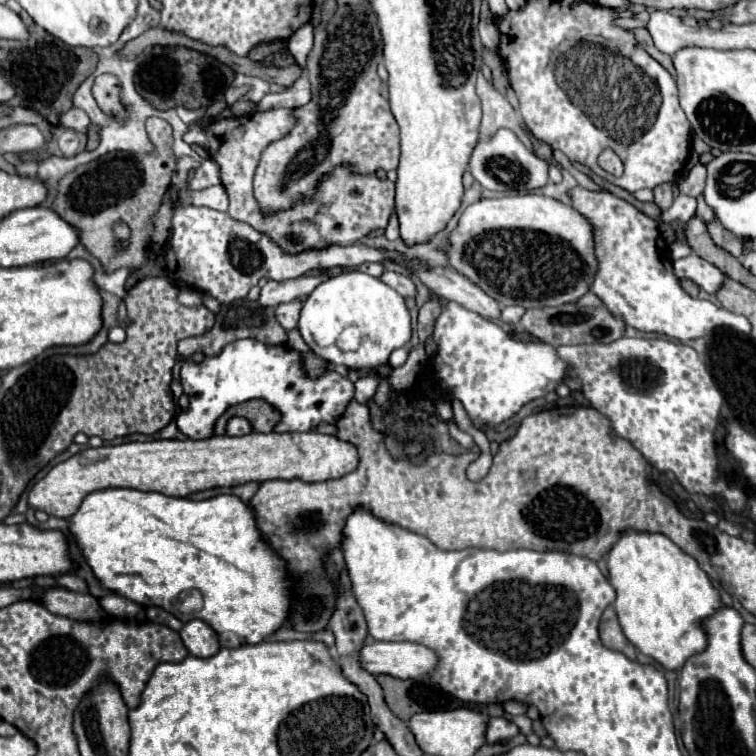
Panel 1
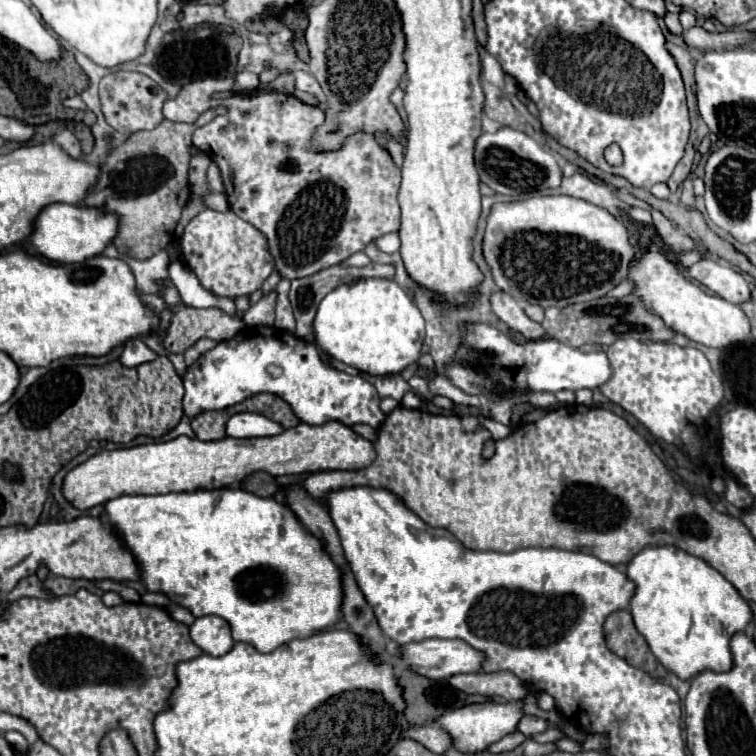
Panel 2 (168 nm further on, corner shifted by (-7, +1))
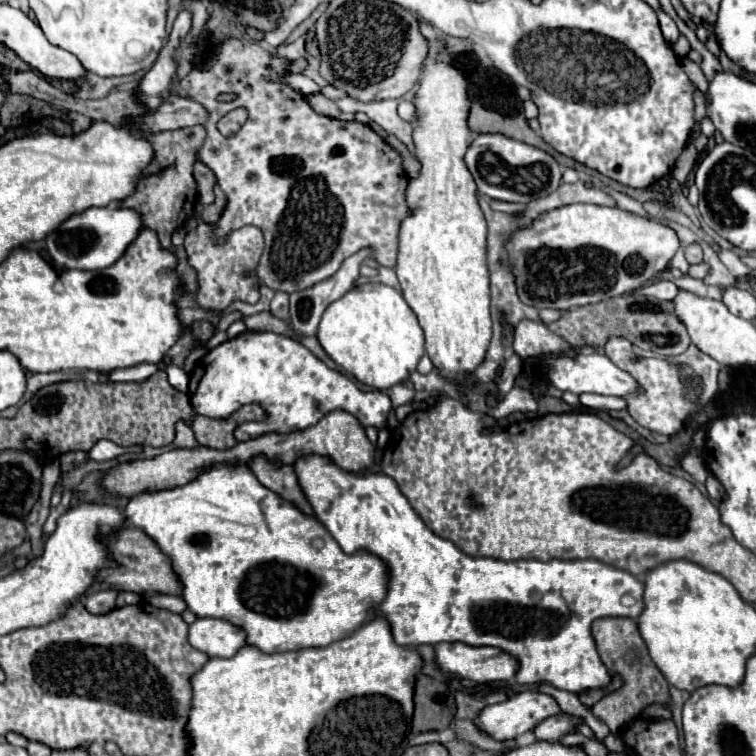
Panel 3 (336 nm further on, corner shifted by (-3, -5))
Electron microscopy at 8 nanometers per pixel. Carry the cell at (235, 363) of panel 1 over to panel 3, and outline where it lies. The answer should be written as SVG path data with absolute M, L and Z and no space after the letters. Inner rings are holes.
M244 332L210 350L192 372L188 396L194 414L208 418L228 418L244 404L260 404L268 412L268 426L288 434L314 426L332 410L352 414L364 428L386 428L386 414L392 408L384 392L362 392L350 378L330 370L306 346L274 332Z

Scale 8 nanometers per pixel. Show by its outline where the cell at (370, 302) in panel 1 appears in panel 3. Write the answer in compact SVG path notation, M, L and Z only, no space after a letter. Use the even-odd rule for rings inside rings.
M378 282L352 288L340 300L332 302L322 314L316 338L338 366L376 390L388 390L404 382L424 354L424 332L412 308L400 292Z

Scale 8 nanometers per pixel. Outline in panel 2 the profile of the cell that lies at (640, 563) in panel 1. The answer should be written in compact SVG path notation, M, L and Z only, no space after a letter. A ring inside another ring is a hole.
M648 546L626 566L636 584L630 612L638 632L646 638L658 662L680 680L700 672L728 672L732 668L730 640L754 620L750 604L738 590L702 558L674 546Z

